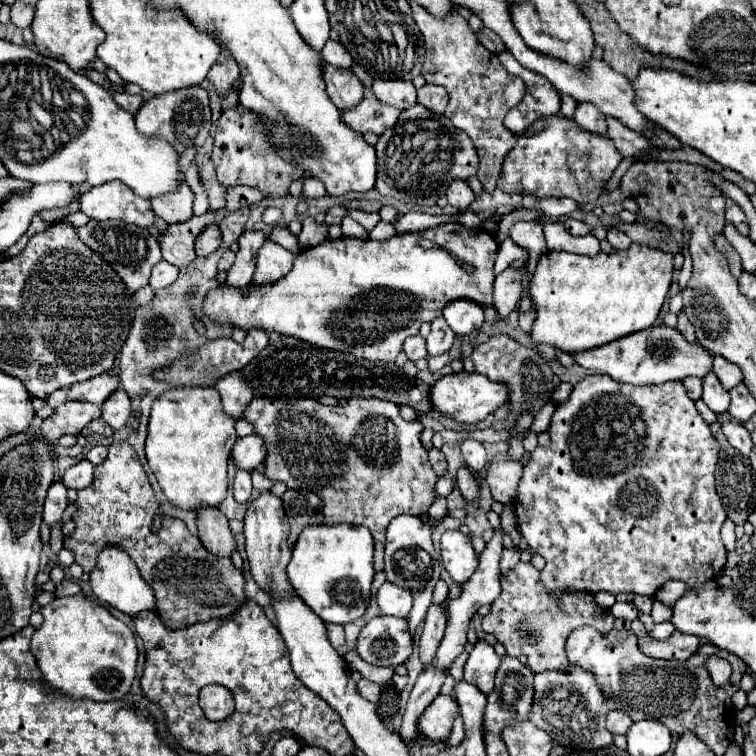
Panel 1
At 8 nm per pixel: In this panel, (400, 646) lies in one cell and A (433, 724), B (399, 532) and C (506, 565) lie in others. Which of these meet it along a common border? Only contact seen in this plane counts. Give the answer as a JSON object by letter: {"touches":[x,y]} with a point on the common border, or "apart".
{"A":"apart","B":{"touches":[408,626]},"C":"apart"}

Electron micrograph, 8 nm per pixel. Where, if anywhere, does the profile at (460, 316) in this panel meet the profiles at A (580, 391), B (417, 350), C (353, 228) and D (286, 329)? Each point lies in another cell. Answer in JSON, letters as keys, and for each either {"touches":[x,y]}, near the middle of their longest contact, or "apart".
{"A":"apart","B":"apart","C":"apart","D":{"touches":[462,298]}}

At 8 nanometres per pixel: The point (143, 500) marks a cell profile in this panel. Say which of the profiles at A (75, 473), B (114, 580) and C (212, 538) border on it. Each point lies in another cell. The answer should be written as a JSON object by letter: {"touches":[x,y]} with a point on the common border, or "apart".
{"A":{"touches":[91,482]},"B":{"touches":[137,569]},"C":{"touches":[208,551]}}

